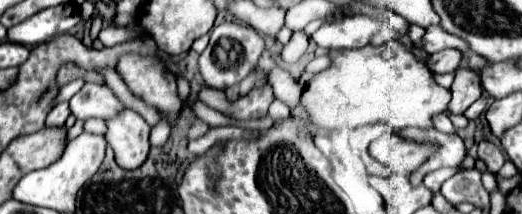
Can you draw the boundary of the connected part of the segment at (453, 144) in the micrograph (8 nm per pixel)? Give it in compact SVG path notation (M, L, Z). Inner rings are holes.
M416 128L416 132L412 134L410 132L410 138L416 138L416 140L430 140L430 142L438 142L440 144L440 152L436 156L432 156L426 164L422 164L416 172L412 172L410 176L410 182L420 186L424 176L432 170L438 170L438 168L444 168L444 166L458 166L464 156L466 156L466 148L464 148L464 142L458 134L444 134L436 128L426 128L426 130L420 130Z

